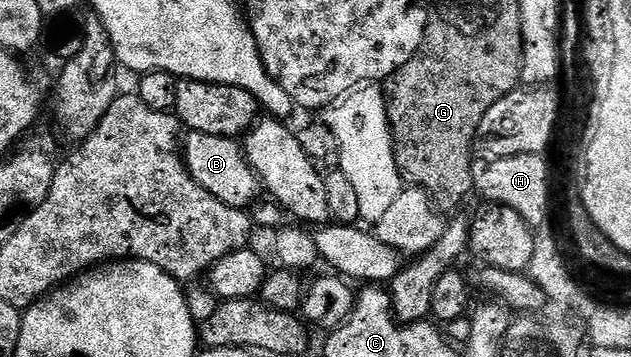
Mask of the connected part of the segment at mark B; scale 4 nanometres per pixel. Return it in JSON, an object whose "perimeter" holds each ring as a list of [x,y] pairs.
{"perimeter":[[[188,132],[181,141],[181,156],[184,165],[187,166],[188,175],[197,183],[201,183],[205,191],[221,199],[221,203],[241,210],[246,210],[247,205],[256,204],[255,196],[261,193],[261,186],[238,140]]]}

